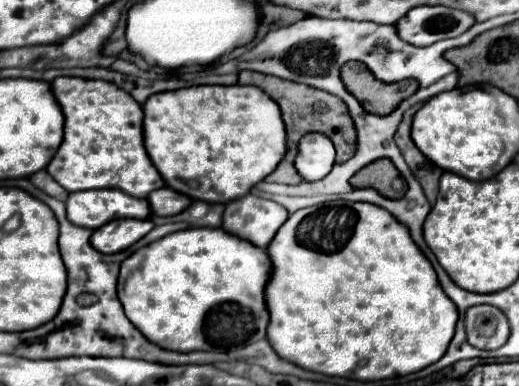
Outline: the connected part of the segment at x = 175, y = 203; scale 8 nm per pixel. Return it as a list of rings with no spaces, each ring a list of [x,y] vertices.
[[[160,188],[156,192],[150,192],[146,200],[150,204],[152,214],[156,214],[156,216],[180,214],[192,202],[188,196],[184,196],[180,192],[174,192],[172,188]]]

